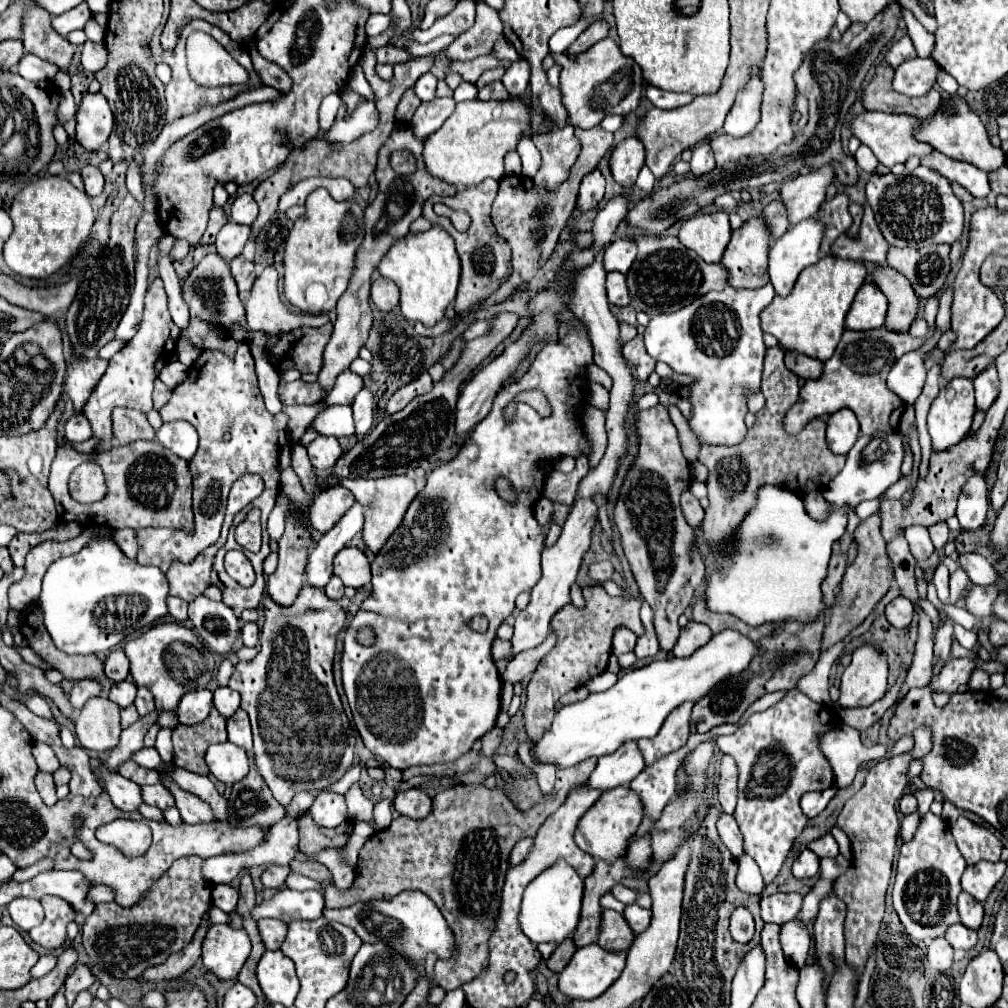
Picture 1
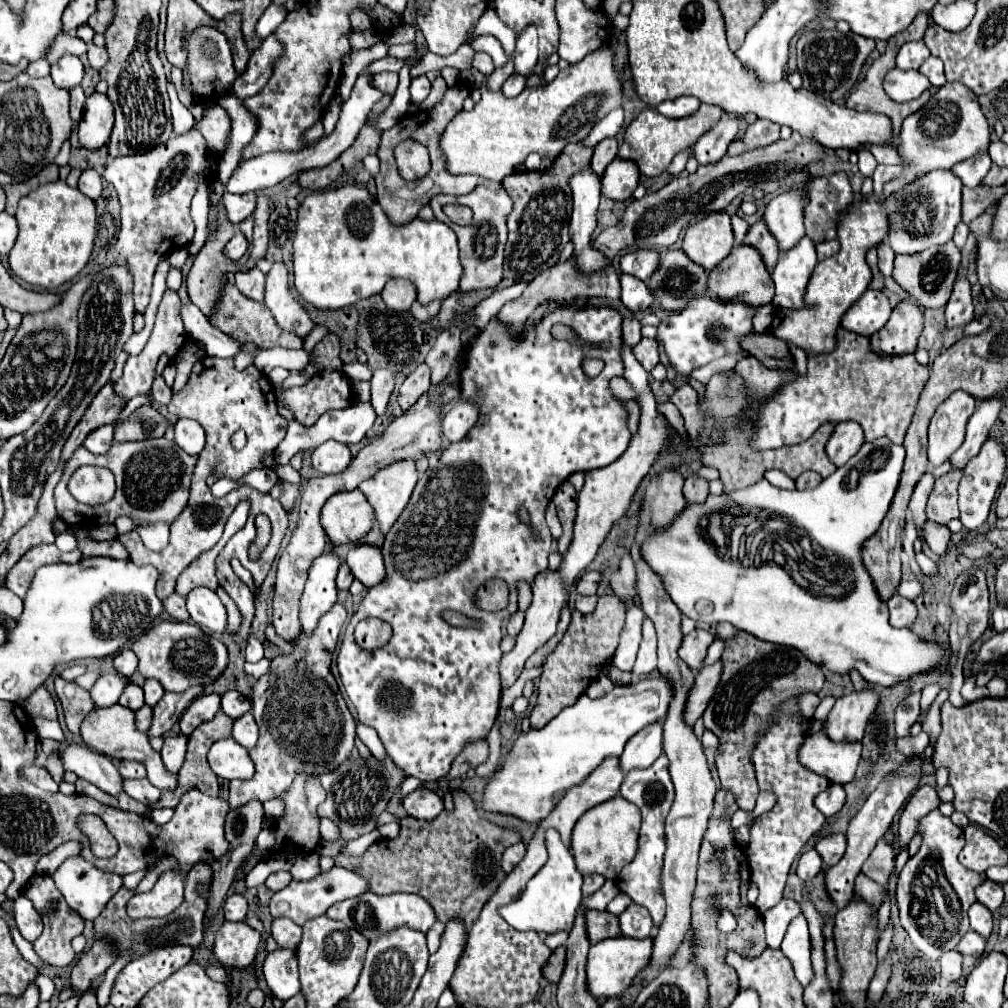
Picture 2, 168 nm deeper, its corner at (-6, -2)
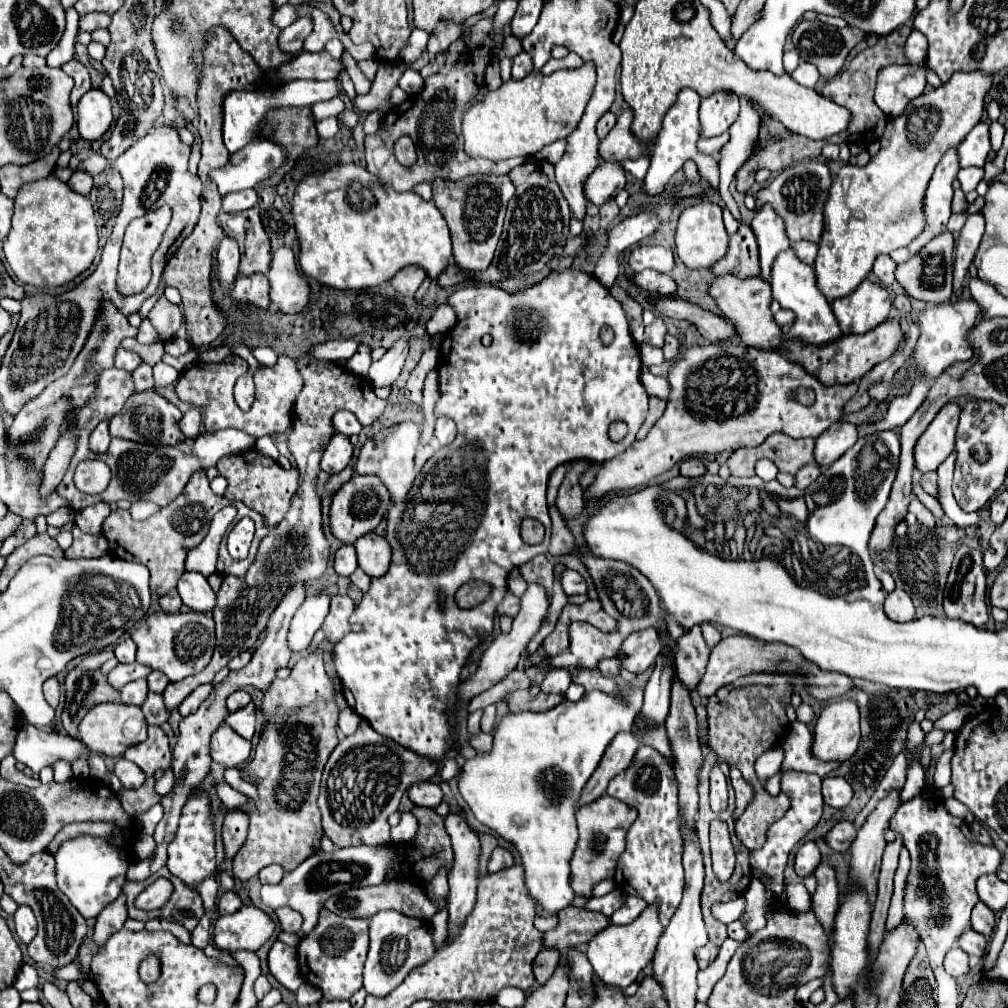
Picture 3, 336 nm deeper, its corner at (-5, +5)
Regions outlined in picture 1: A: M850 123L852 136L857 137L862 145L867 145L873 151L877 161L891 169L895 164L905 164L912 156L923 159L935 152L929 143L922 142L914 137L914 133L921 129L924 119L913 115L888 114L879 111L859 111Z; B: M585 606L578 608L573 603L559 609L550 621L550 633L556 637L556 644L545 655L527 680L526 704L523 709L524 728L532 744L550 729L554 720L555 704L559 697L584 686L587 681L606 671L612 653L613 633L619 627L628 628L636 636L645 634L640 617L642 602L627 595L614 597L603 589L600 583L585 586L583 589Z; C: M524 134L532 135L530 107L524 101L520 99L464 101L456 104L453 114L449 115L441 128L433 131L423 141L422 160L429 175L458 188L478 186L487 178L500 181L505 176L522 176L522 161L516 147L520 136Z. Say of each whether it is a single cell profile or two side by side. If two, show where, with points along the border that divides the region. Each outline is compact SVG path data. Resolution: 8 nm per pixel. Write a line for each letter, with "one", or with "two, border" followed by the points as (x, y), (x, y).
A: one
B: one
C: two, border (515, 150), (510, 150), (503, 157), (503, 171), (506, 175)

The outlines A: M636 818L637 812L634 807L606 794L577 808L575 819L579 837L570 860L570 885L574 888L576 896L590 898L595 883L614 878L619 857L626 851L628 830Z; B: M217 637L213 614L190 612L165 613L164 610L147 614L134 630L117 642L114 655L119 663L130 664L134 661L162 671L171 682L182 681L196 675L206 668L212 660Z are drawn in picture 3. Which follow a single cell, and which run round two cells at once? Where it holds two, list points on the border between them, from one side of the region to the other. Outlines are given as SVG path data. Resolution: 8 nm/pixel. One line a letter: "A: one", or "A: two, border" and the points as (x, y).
A: one
B: two, border (129, 633), (136, 645), (136, 660)

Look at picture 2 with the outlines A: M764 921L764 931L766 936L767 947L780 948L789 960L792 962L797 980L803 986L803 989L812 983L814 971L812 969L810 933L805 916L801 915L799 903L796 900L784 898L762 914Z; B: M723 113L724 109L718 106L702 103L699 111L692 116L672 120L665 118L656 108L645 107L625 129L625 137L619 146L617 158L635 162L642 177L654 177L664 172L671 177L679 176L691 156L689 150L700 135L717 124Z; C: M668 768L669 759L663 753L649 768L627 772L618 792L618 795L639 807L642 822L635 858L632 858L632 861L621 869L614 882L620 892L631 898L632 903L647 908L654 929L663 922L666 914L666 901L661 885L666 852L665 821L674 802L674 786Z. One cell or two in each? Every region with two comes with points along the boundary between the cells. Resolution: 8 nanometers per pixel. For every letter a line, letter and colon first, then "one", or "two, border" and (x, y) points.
A: two, border (800, 915), (796, 916), (788, 924), (780, 947)
B: two, border (688, 151), (684, 149), (679, 151), (670, 160), (665, 171)
C: one

